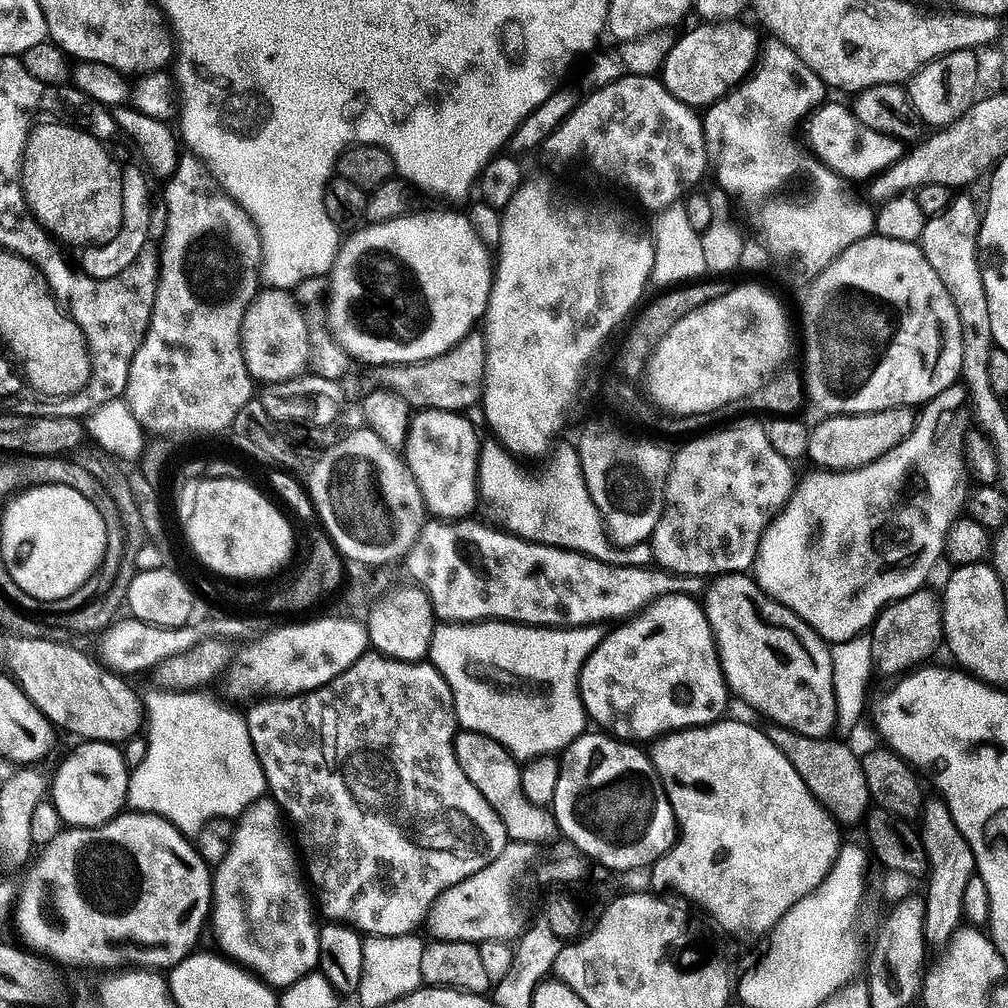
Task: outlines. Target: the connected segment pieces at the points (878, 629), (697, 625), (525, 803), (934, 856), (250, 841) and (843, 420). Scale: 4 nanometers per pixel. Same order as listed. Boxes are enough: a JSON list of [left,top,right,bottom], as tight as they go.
[[870,590,943,677],[578,594,726,719],[456,731,558,845],[922,802,976,940],[214,800,321,990],[807,408,918,470]]

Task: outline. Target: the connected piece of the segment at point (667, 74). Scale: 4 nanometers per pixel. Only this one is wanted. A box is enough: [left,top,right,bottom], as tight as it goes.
[662,22,742,106]

